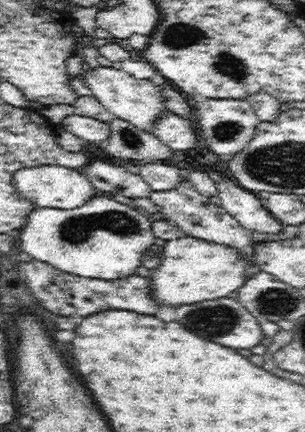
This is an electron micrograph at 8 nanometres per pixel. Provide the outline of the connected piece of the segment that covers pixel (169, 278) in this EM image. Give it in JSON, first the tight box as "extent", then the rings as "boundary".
{"extent":[153,235,247,306],"boundary":[[[183,235],[168,240],[163,246],[161,264],[153,272],[153,296],[165,306],[195,304],[226,297],[245,284],[247,268],[247,259],[241,257],[237,249]]]}

